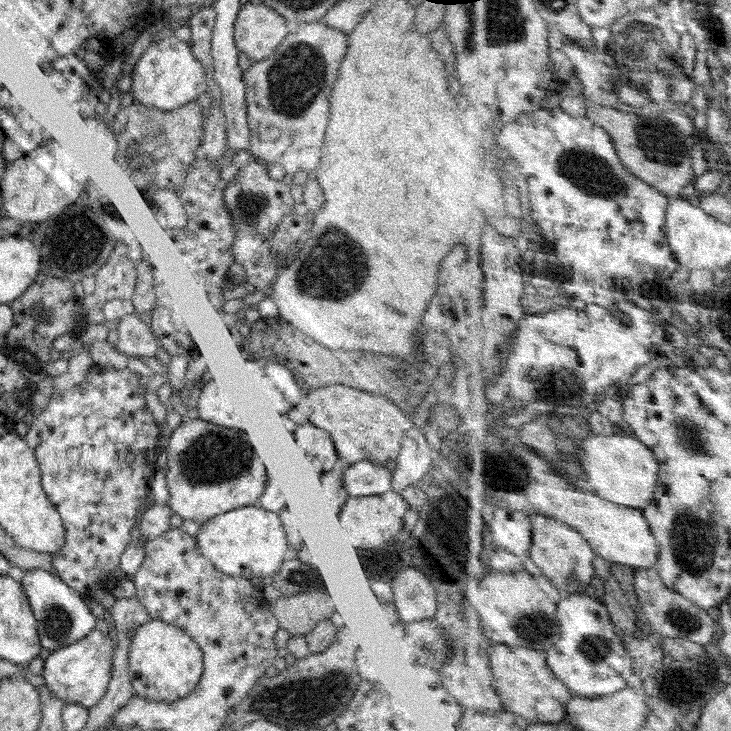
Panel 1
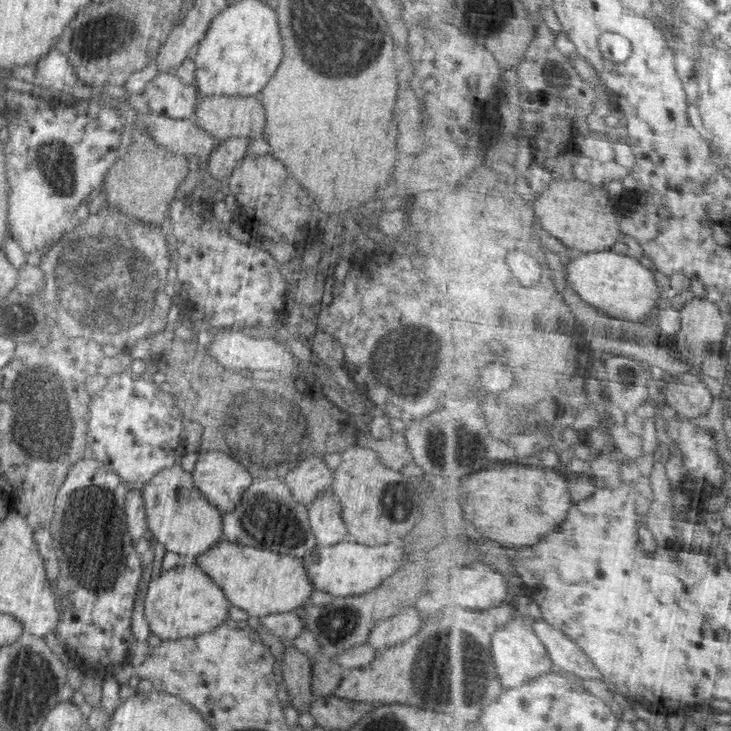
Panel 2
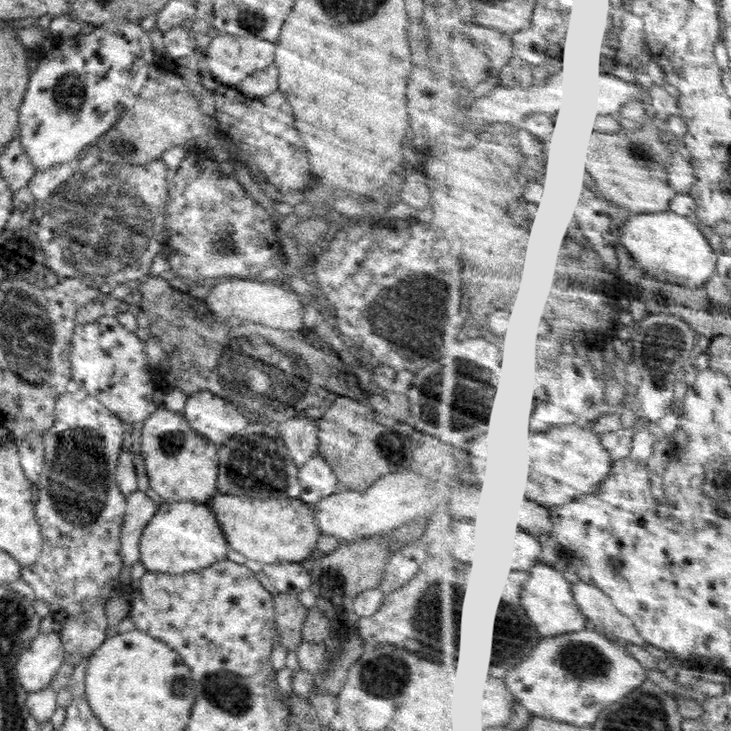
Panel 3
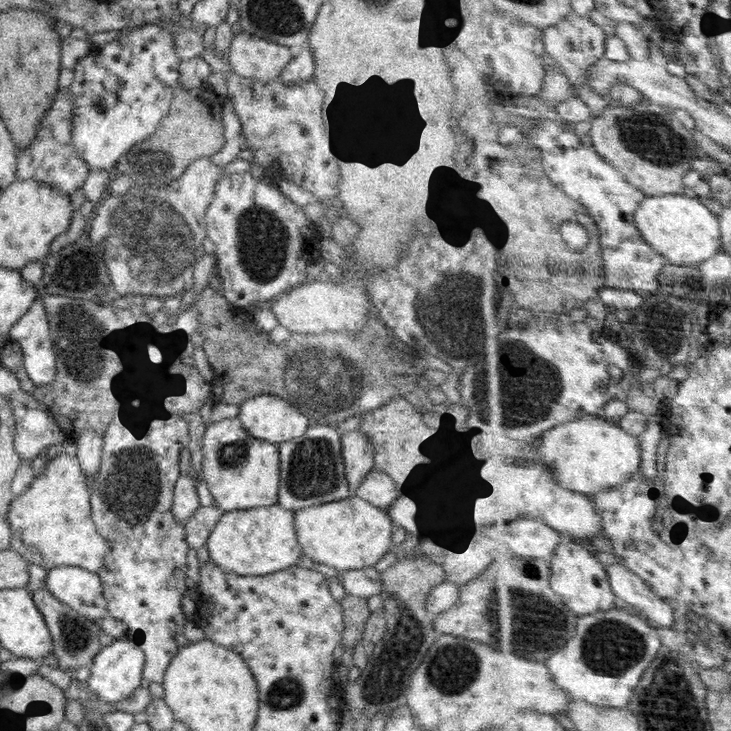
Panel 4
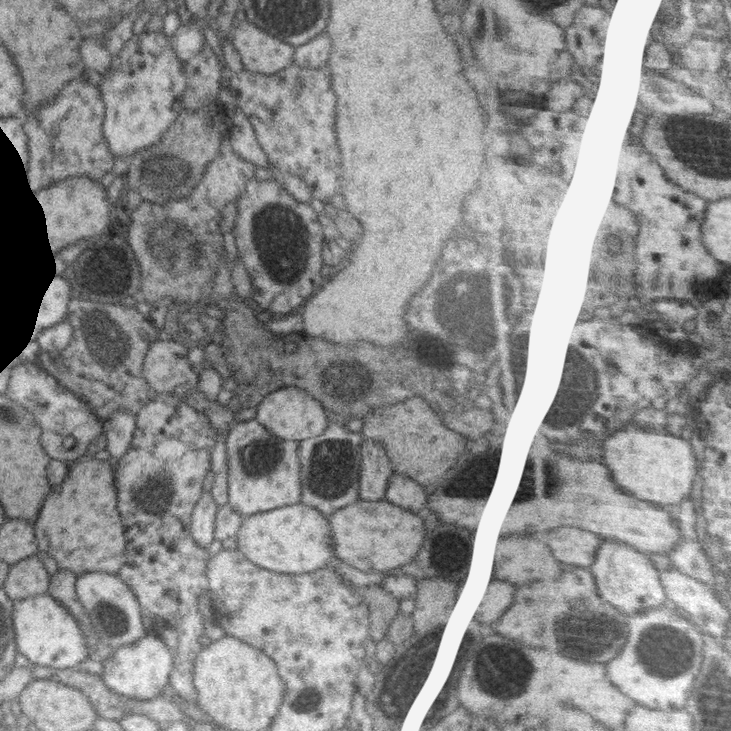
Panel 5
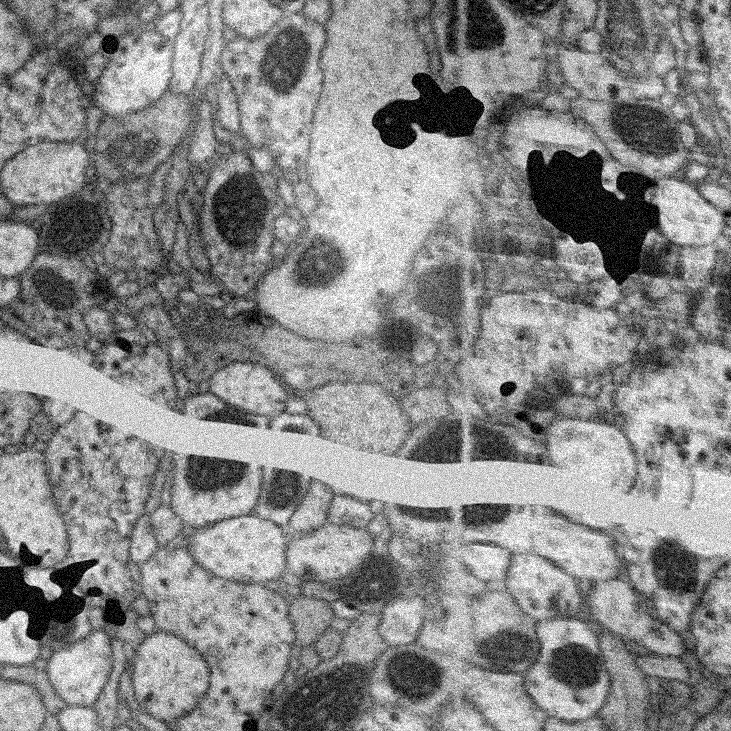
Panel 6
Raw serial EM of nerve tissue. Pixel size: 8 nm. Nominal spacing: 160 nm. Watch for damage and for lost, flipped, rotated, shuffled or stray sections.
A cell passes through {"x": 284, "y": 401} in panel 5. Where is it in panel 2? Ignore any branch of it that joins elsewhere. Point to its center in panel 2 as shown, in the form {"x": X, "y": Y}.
{"x": 220, "y": 478}

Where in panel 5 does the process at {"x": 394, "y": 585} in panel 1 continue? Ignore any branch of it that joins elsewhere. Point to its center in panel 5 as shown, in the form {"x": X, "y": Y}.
{"x": 493, "y": 600}

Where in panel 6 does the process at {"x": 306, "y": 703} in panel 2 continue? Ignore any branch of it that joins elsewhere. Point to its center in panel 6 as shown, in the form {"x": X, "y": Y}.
{"x": 311, "y": 617}

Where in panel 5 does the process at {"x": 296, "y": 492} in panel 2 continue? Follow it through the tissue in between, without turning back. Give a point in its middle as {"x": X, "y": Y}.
{"x": 376, "y": 469}

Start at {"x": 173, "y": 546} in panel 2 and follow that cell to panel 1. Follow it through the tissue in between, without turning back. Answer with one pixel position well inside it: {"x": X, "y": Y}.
{"x": 210, "y": 470}

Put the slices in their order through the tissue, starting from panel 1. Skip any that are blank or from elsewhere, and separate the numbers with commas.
1, 6, 5, 4, 3, 2

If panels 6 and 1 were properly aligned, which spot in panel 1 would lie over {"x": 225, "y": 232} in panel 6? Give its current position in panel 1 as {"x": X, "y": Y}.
{"x": 235, "y": 237}

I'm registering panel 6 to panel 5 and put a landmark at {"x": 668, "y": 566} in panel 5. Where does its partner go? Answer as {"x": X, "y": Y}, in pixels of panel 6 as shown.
{"x": 579, "y": 585}

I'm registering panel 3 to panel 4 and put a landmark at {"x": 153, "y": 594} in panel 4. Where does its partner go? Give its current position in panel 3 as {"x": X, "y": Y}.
{"x": 87, "y": 580}

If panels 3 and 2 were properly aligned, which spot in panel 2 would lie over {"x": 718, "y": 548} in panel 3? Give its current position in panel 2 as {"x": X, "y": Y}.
{"x": 689, "y": 584}

